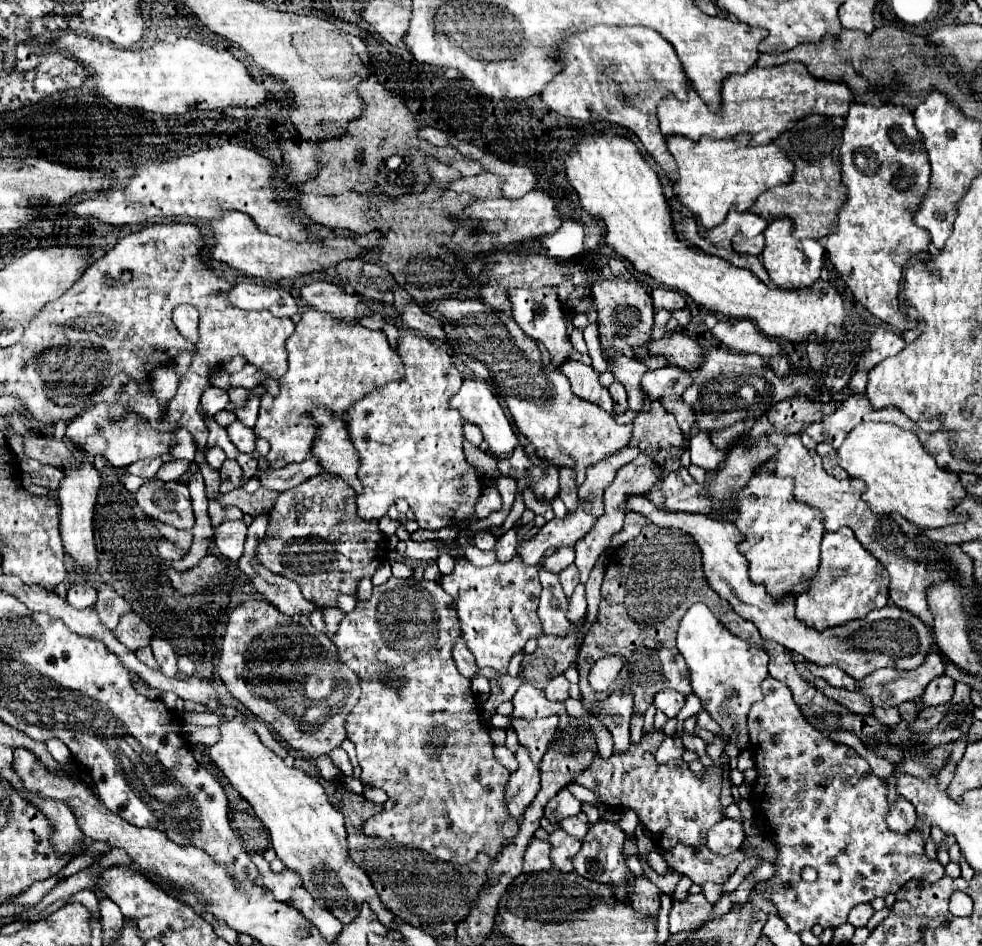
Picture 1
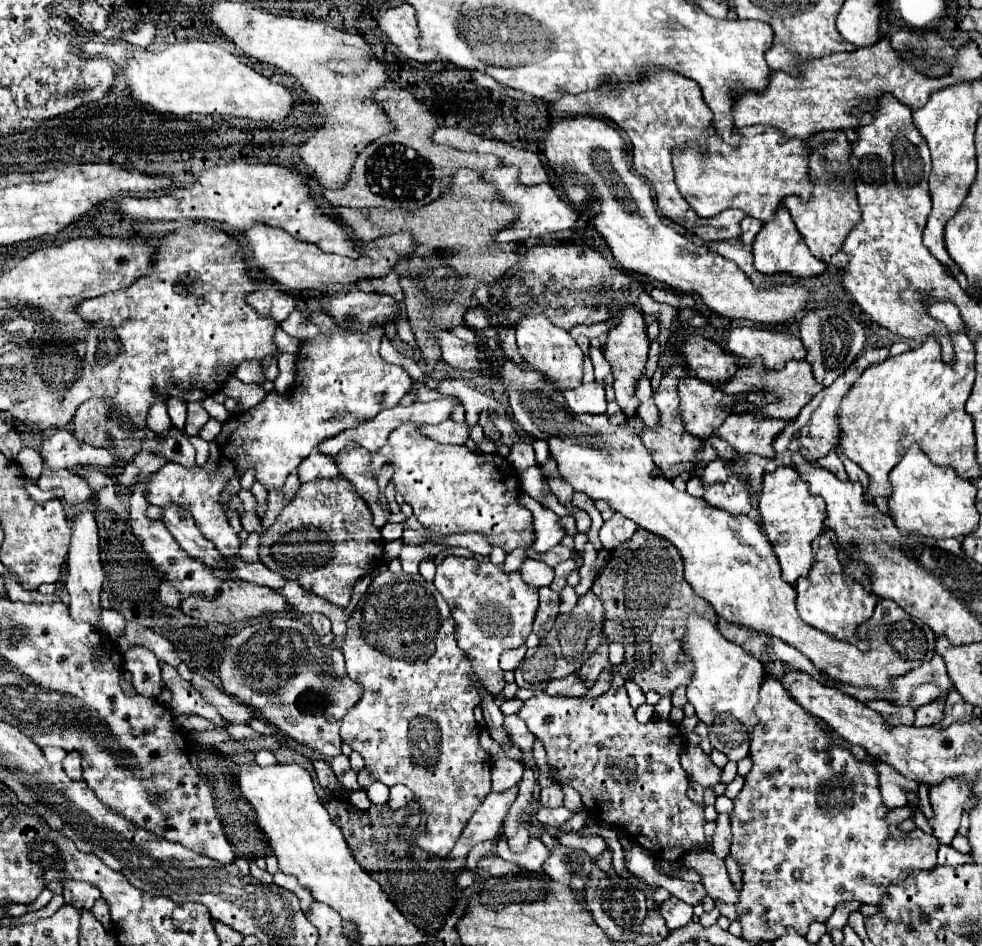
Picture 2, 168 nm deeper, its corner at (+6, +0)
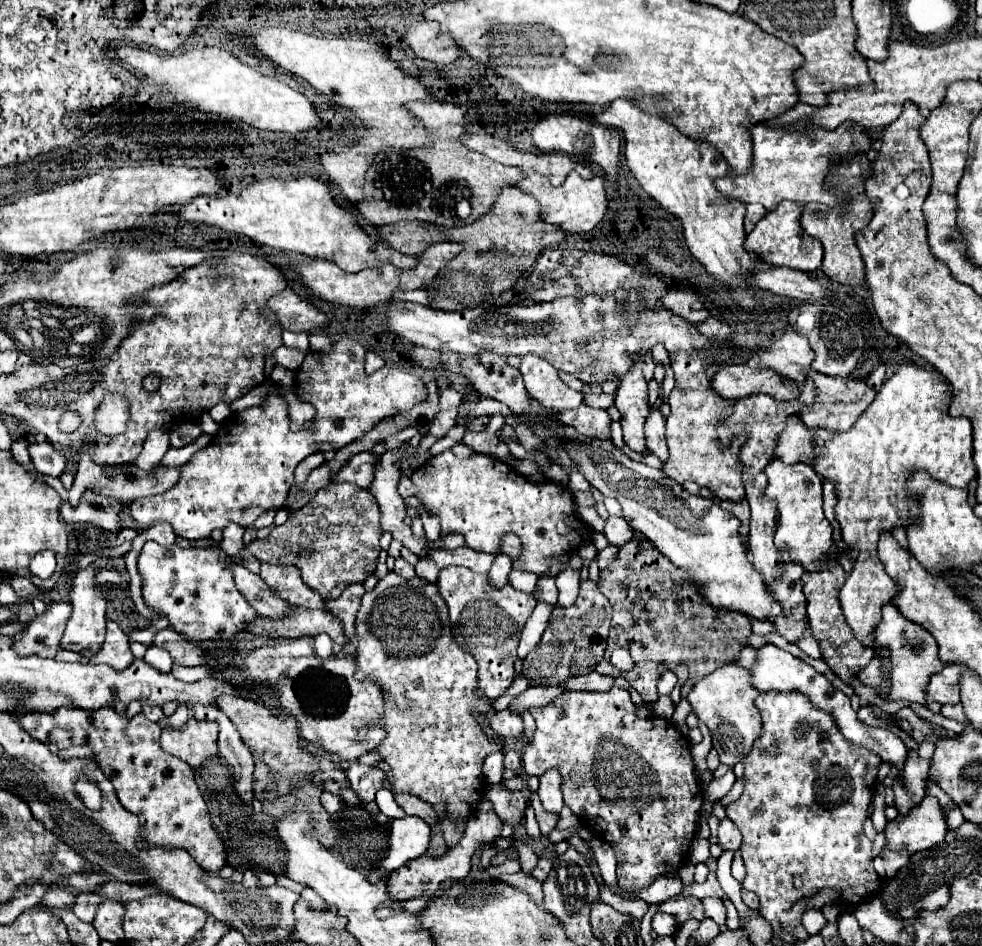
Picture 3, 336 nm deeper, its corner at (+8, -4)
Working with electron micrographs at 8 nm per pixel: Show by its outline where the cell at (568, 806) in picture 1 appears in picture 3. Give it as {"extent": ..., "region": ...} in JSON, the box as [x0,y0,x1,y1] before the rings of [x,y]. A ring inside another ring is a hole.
{"extent":[537,770,563,812],"region":[[[555,770],[545,772],[541,778],[541,786],[537,790],[541,804],[547,812],[561,812],[563,796],[561,796],[561,776]]]}

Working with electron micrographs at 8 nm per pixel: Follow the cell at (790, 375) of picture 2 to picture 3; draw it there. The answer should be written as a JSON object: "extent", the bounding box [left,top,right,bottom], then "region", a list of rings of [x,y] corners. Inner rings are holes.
{"extent":[799,368,875,432],"region":[[[803,368],[803,372],[809,380],[815,382],[813,408],[803,406],[799,412],[799,418],[803,420],[803,424],[807,428],[835,428],[837,432],[847,430],[847,428],[851,428],[851,424],[855,424],[855,420],[861,416],[861,412],[867,408],[867,404],[871,404],[871,400],[875,398],[875,390],[869,388],[863,380],[855,382],[855,384],[843,384],[843,378],[823,376],[811,368]]]}

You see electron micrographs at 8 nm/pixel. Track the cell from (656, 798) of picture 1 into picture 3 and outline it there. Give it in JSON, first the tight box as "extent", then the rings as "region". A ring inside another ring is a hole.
{"extent":[523,686,703,890],"region":[[[613,686],[607,692],[563,692],[561,696],[557,696],[547,706],[543,706],[543,708],[531,708],[531,716],[535,718],[537,730],[535,730],[533,740],[531,740],[531,746],[527,746],[525,752],[523,752],[523,768],[525,768],[525,772],[529,776],[541,776],[549,768],[555,768],[555,770],[561,772],[561,778],[563,778],[561,788],[563,788],[563,800],[565,800],[565,804],[573,810],[575,816],[579,816],[579,820],[583,822],[585,828],[591,828],[601,840],[613,844],[615,848],[621,850],[621,854],[625,854],[625,864],[623,864],[621,870],[617,870],[619,886],[625,888],[625,890],[639,890],[643,886],[649,886],[655,878],[659,878],[663,874],[671,874],[671,876],[677,874],[677,870],[687,860],[689,844],[697,836],[695,824],[699,820],[701,802],[703,802],[703,792],[699,792],[693,758],[689,754],[689,740],[677,730],[677,726],[671,724],[667,718],[655,716],[647,718],[647,720],[639,720],[635,716],[635,704],[631,702],[629,692],[625,688],[619,688],[619,686]]]}

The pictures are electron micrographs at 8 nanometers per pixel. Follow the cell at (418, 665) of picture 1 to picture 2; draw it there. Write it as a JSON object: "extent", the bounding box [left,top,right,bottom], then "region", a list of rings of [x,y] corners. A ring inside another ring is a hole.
{"extent":[341,570,491,858],"region":[[[387,570],[373,578],[365,596],[357,602],[341,642],[347,674],[363,686],[363,698],[343,718],[341,738],[365,758],[365,766],[375,780],[387,786],[403,784],[413,790],[427,810],[427,824],[415,844],[439,858],[453,850],[465,822],[491,792],[491,756],[479,746],[479,726],[473,718],[473,708],[481,704],[483,694],[475,686],[473,666],[457,646],[453,632],[449,606],[433,582],[427,582],[421,574],[409,576]]]}

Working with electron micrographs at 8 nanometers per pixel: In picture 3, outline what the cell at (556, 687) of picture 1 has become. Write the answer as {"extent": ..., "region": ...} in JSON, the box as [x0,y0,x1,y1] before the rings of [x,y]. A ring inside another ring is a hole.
{"extent":[559,672,613,692],"region":[[[589,672],[585,676],[571,676],[559,684],[563,690],[585,690],[585,692],[607,692],[613,686],[611,676],[599,672]]]}

